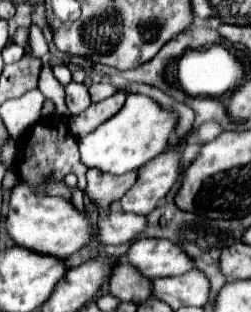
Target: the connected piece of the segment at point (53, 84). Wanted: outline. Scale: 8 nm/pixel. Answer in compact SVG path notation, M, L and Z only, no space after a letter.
M43 63L43 69L41 69L41 75L39 75L39 91L55 101L55 107L57 107L57 115L59 117L69 117L69 109L65 107L65 91L63 91L63 85L55 79L53 71L51 71L51 63Z

